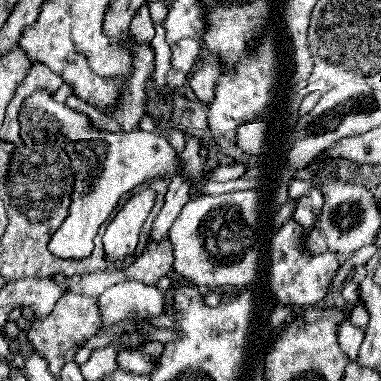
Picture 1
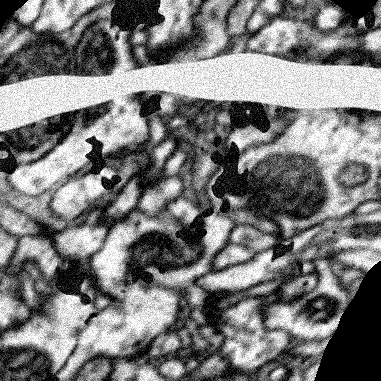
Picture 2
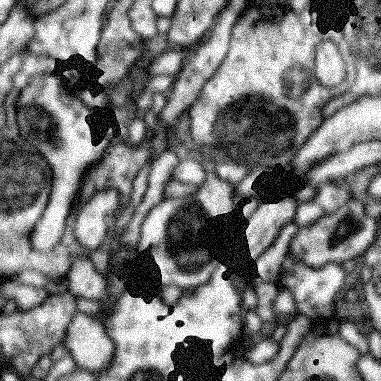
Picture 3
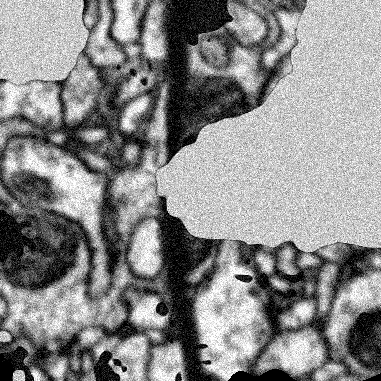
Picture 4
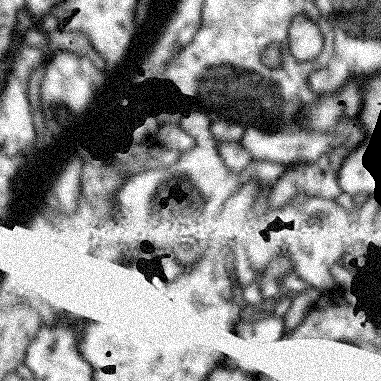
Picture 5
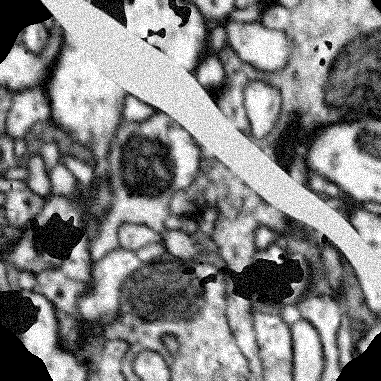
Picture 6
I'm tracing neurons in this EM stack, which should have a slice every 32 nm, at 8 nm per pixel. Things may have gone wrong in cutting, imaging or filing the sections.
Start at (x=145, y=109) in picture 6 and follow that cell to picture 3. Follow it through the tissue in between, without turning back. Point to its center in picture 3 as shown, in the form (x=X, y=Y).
(x=170, y=294)

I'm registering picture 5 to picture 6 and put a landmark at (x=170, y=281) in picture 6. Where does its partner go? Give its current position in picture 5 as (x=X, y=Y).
(x=232, y=99)

